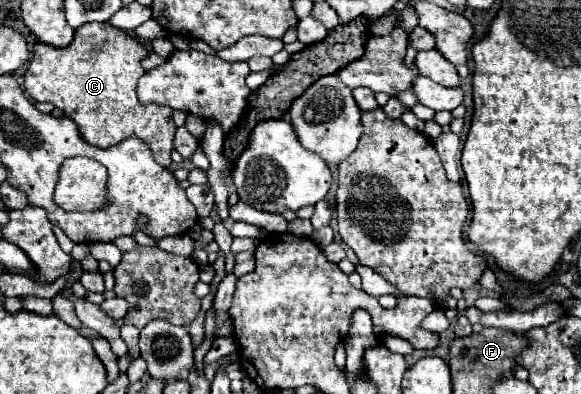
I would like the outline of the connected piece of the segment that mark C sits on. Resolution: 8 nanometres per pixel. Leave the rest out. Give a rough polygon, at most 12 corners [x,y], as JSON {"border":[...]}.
{"border":[[110,23],[34,43],[24,89],[106,149],[172,163],[172,111],[136,97],[148,49]]}

